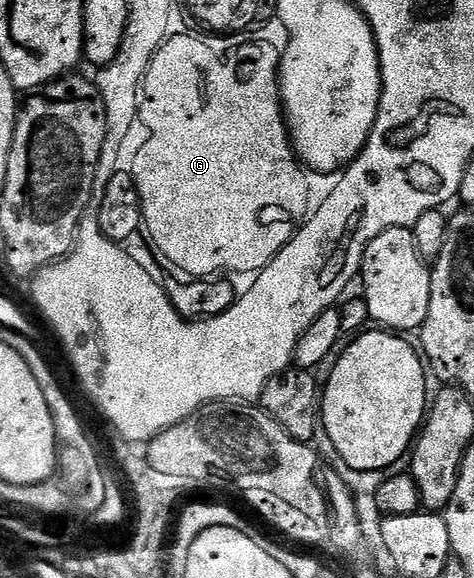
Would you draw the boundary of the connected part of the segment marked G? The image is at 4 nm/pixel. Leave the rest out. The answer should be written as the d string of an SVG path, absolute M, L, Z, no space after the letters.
M271 24L267 32L259 32L259 40L255 36L237 36L235 40L224 42L196 42L188 37L172 40L171 44L163 44L148 66L148 73L143 78L143 87L139 98L143 128L151 135L151 144L139 152L139 160L135 160L135 174L139 176L139 189L143 192L143 208L147 208L147 224L151 224L151 232L147 236L155 236L155 248L159 248L159 257L167 270L177 266L187 274L213 274L217 268L256 268L268 264L277 253L290 242L299 231L309 215L309 190L307 181L309 172L295 154L295 146L287 131L285 118L275 104L275 74L280 72L283 64L279 53L279 36L283 36L284 28L279 24Z

